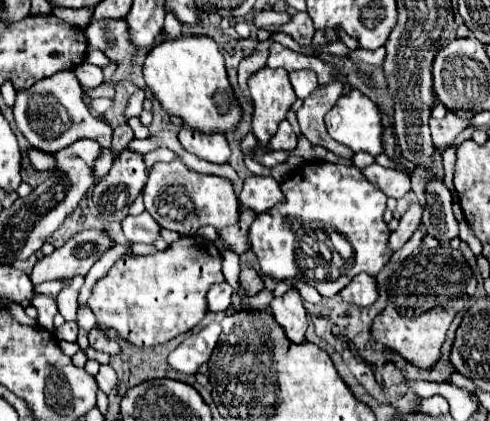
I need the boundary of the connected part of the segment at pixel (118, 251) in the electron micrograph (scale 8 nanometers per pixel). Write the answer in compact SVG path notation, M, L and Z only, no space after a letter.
M129 242L117 244L101 255L99 260L91 267L85 276L85 282L78 296L78 302L80 304L87 303L87 299L89 299L92 288L97 280L104 277L119 258L129 253L131 246L132 244Z

